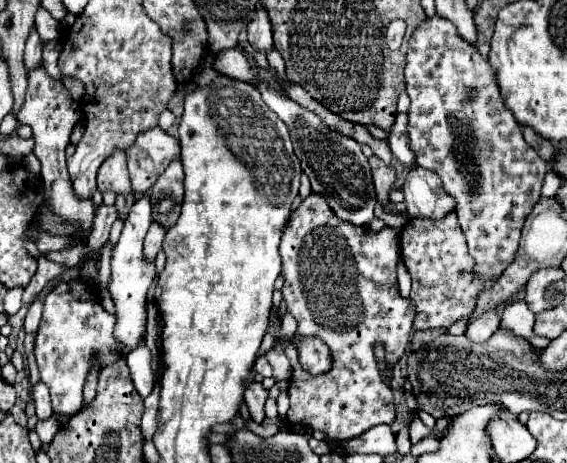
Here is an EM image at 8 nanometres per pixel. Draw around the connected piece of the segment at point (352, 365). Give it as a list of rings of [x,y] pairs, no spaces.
[[[311,193],[303,203],[293,211],[279,247],[283,259],[283,277],[285,285],[281,289],[287,311],[297,319],[299,337],[319,337],[333,355],[333,369],[313,377],[299,363],[297,343],[287,345],[287,357],[293,367],[293,377],[289,385],[291,407],[287,411],[287,423],[297,427],[319,429],[333,443],[343,443],[359,437],[375,425],[393,425],[395,421],[395,403],[393,389],[383,383],[379,375],[379,361],[375,359],[375,345],[383,343],[385,365],[395,365],[405,353],[411,341],[415,305],[411,299],[401,297],[397,285],[395,265],[399,257],[399,233],[383,227],[381,231],[371,231],[367,227],[341,221],[329,207],[327,197],[321,193]]]

